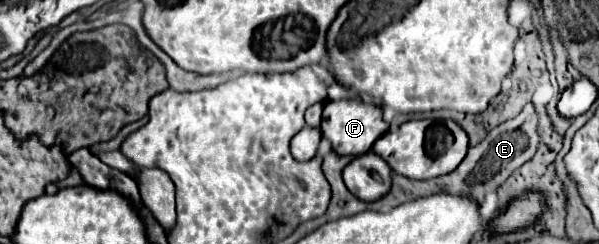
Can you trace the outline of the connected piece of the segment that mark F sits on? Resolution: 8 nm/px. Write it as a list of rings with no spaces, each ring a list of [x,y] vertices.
[[[361,99],[359,101],[327,101],[323,109],[323,137],[331,143],[331,149],[337,155],[351,155],[359,157],[365,151],[371,149],[373,141],[381,137],[389,125],[381,119],[381,107],[375,105],[365,105]]]

